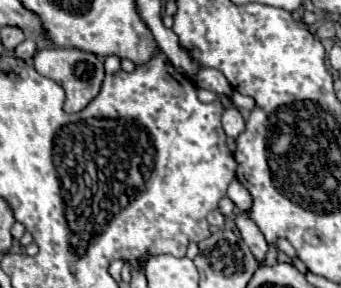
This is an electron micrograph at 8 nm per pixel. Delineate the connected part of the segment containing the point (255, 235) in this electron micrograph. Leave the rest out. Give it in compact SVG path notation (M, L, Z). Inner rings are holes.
M250 209L240 211L240 213L234 217L234 223L236 223L236 229L238 229L240 237L242 237L244 243L250 247L252 255L254 255L256 259L264 259L268 245L266 245L266 239L264 239L264 235L262 235L262 231L258 229L258 225L256 225L256 223L252 221L252 217L250 217Z

